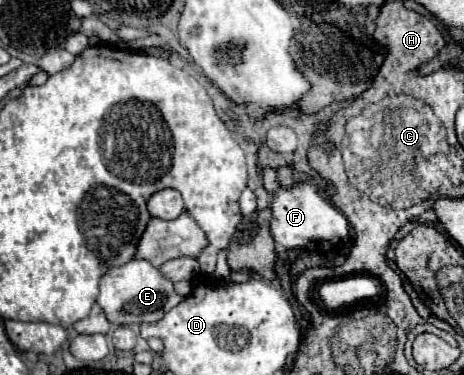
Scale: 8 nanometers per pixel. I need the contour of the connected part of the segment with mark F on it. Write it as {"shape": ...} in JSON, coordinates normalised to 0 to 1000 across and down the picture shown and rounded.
{"shape":[[[569,451],[569,499],[591,515],[586,531],[586,632],[595,648],[612,653],[616,664],[655,659],[655,664],[685,664],[685,669],[716,669],[737,637],[750,632],[750,589],[746,579],[698,525],[685,520],[681,499],[664,483],[638,488],[629,504],[612,504],[595,488],[595,456]]]}

